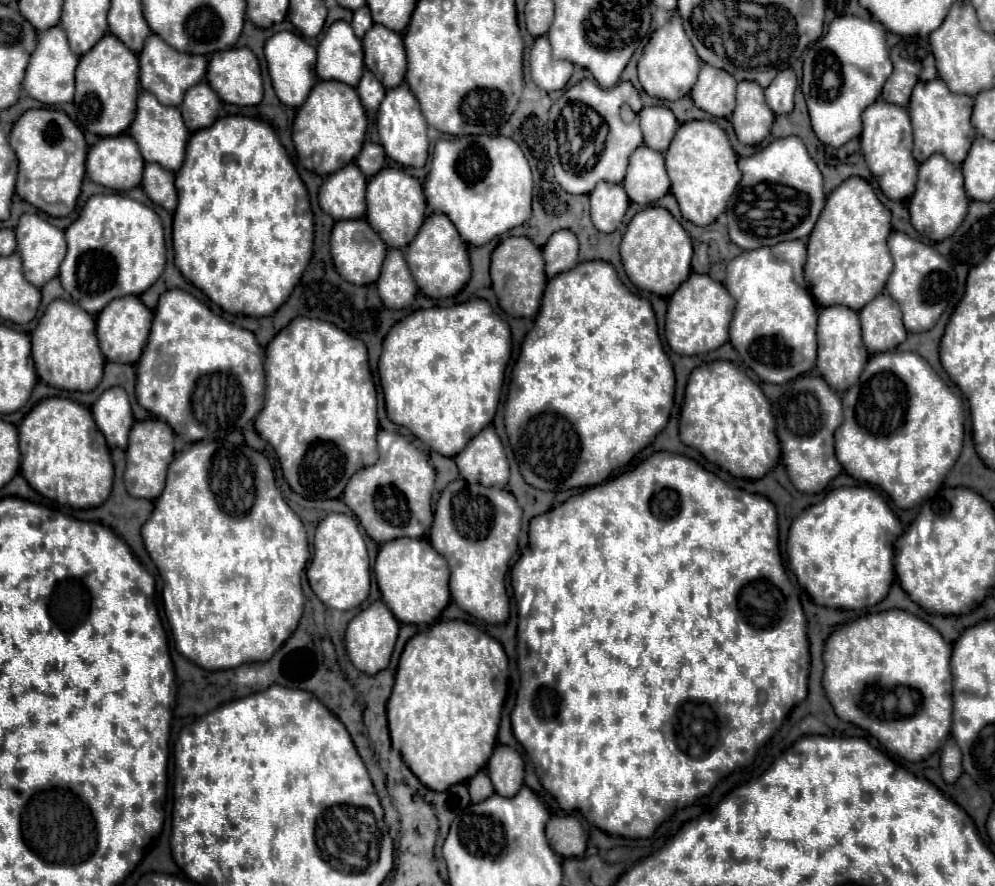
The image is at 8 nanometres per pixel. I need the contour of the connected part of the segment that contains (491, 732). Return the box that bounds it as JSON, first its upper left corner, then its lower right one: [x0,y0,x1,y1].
[388,620,508,792]

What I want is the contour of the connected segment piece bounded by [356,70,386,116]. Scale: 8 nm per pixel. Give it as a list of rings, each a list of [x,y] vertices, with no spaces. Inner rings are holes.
[[[366,70],[366,72],[364,72],[364,76],[362,76],[360,84],[356,86],[356,92],[358,92],[360,100],[362,100],[364,110],[366,110],[370,116],[378,112],[378,106],[380,106],[380,102],[382,102],[382,98],[384,98],[384,94],[386,94],[384,86],[380,84],[380,80],[378,80],[370,70]]]

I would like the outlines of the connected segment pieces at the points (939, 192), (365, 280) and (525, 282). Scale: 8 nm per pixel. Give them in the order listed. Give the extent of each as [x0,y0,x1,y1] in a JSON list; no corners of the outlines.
[[908,154,970,242],[330,218,386,284],[490,236,546,316]]

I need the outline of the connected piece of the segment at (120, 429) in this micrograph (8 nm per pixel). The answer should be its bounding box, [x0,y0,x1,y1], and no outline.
[92,386,134,448]

